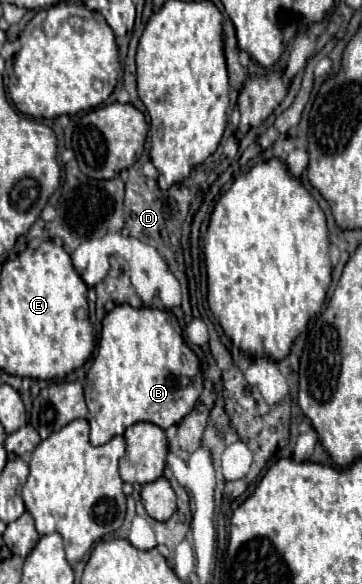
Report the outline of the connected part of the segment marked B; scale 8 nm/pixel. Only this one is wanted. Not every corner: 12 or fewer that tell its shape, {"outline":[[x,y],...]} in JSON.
{"outline":[[116,305],[84,379],[92,445],[200,393],[170,311]]}

